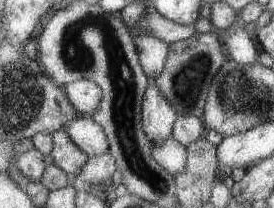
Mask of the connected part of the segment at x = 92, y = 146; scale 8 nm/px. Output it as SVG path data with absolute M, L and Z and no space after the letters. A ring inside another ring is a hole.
M77 116L67 128L75 144L90 157L103 156L110 152L110 139L106 131L91 116Z

